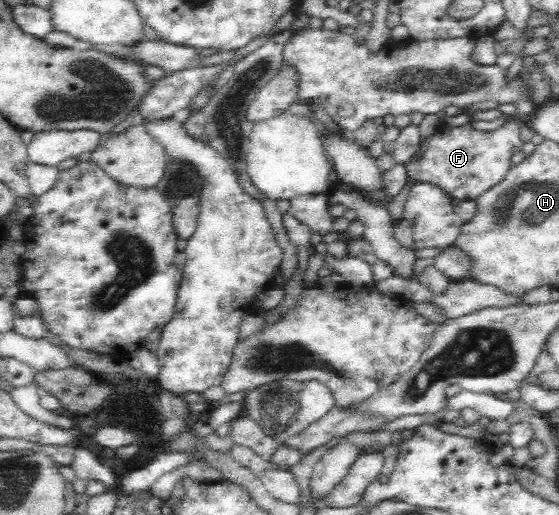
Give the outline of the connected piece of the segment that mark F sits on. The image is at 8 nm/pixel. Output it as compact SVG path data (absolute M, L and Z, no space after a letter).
M509 118L496 130L486 132L476 130L471 122L462 126L438 124L425 142L421 140L416 154L404 164L408 180L438 185L451 198L475 199L507 176L512 166L512 155L520 151L523 145L521 126L522 123L514 118Z

